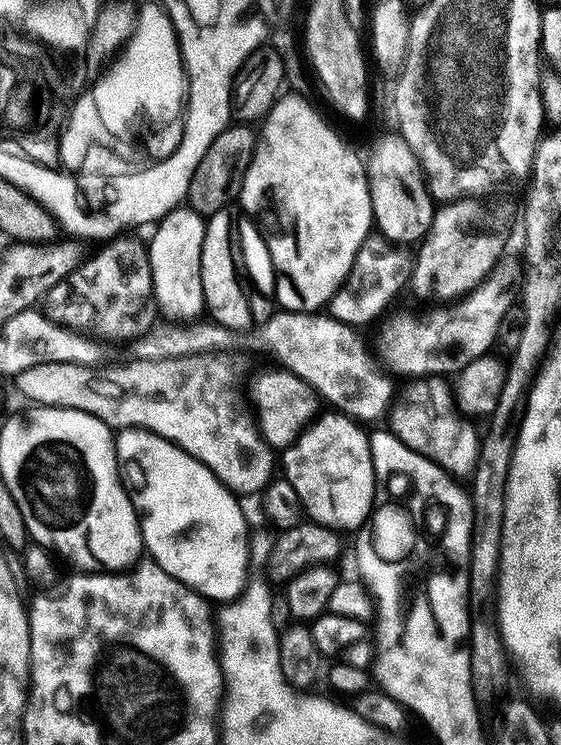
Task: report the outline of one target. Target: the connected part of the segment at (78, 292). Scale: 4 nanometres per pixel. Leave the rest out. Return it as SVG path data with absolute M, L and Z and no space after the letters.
M132 234L117 235L103 246L97 247L100 249L89 260L87 257L80 267L72 271L67 283L61 282L48 289L46 315L49 320L81 334L91 334L96 338L106 336L110 340L128 340L128 342L137 336L143 336L153 324L157 323L158 309L156 297L152 294L152 267L148 261L148 250L143 239L135 240L128 235Z

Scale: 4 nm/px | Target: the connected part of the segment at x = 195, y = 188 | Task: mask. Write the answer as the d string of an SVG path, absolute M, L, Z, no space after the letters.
M236 122L222 130L214 142L202 154L202 162L198 162L198 170L194 170L194 178L190 178L188 195L186 197L187 207L193 208L198 215L205 218L212 216L215 212L225 211L228 203L235 201L242 190L242 182L246 178L246 170L256 153L258 143L258 132L255 127L244 122Z

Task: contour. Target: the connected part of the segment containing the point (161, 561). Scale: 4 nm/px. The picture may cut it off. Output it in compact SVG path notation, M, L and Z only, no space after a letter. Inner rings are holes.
M125 428L115 437L115 441L116 462L120 465L120 479L124 481L124 488L140 517L140 534L144 537L144 548L147 555L149 552L152 555L149 557L159 568L166 570L166 574L170 574L175 580L180 580L187 588L193 588L209 601L231 602L237 599L244 592L250 580L250 575L248 576L248 524L244 521L244 512L240 509L239 502L236 501L239 499L221 484L220 479L201 460L196 460L190 454L186 454L177 444L170 443L166 438L155 436L144 428Z

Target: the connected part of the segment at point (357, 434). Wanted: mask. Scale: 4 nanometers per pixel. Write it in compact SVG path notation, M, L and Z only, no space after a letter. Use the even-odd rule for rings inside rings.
M328 410L325 416L323 414L317 415L301 431L296 440L283 449L283 479L288 480L290 486L294 488L307 519L313 524L324 524L327 528L337 530L345 530L344 528L360 530L365 527L366 521L374 511L378 485L374 474L374 466L372 465L370 446L368 445L370 436L367 431L364 433L360 427L361 425L352 417L335 410Z

